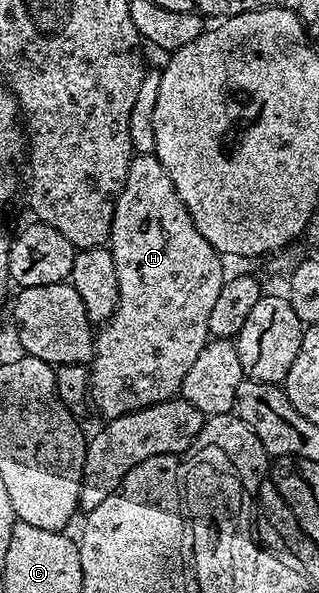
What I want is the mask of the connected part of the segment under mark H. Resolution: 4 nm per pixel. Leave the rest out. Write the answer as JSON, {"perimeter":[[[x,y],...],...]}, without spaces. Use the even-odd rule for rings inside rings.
{"perimeter":[[[136,154],[133,157],[130,164],[130,172],[126,176],[124,191],[118,196],[116,207],[114,208],[110,249],[114,256],[114,268],[116,269],[118,284],[120,285],[120,302],[117,304],[114,313],[108,317],[107,322],[99,327],[98,333],[95,335],[95,354],[92,355],[90,361],[90,373],[88,376],[88,397],[91,405],[93,407],[97,406],[104,413],[103,417],[105,419],[117,418],[123,414],[129,414],[135,410],[153,406],[159,402],[169,402],[170,399],[179,395],[182,388],[182,380],[186,380],[186,372],[190,372],[190,367],[194,365],[194,360],[198,360],[198,352],[202,352],[202,348],[210,341],[208,333],[210,312],[214,308],[214,300],[218,300],[218,292],[222,288],[226,277],[224,266],[220,263],[223,262],[221,255],[217,254],[215,248],[209,244],[206,236],[202,236],[202,232],[198,232],[198,228],[194,228],[194,220],[190,216],[186,204],[182,204],[182,200],[170,180],[166,168],[162,168],[159,160],[151,154]]]}

